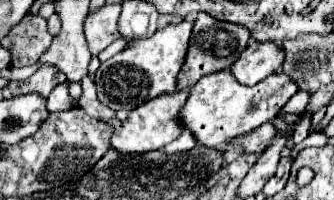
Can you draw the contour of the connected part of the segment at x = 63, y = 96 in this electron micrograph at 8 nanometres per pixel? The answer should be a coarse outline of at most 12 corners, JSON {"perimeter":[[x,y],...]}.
{"perimeter":[[67,80],[51,91],[46,104],[50,113],[78,105],[69,95]]}

